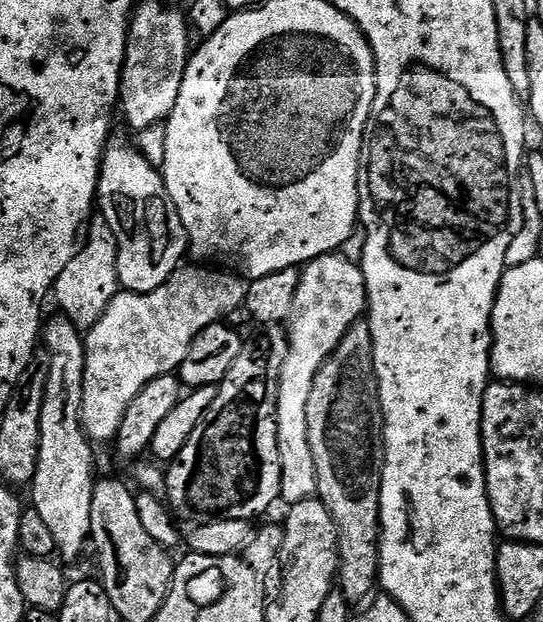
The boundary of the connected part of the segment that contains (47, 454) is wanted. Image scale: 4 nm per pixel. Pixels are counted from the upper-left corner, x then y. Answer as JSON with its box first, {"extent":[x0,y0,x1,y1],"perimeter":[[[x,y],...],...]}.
{"extent":[30,316,97,562],"perimeter":[[[55,316],[49,321],[47,318],[42,329],[42,345],[50,355],[50,375],[42,399],[38,467],[30,486],[30,505],[50,527],[56,553],[64,562],[78,560],[84,553],[84,545],[86,549],[89,544],[92,536],[90,507],[97,478],[92,477],[96,469],[96,461],[92,458],[94,445],[84,434],[82,423],[82,393],[86,375],[84,337],[69,317]]]}

